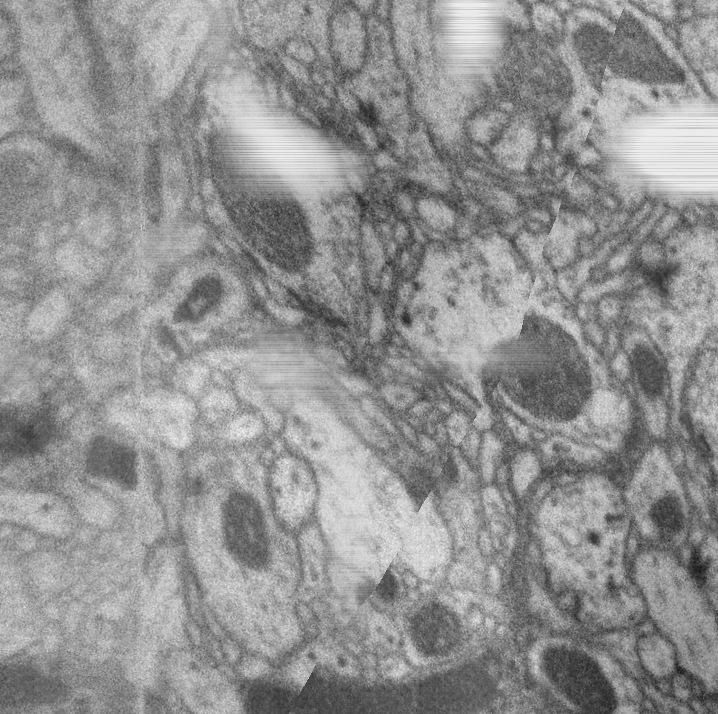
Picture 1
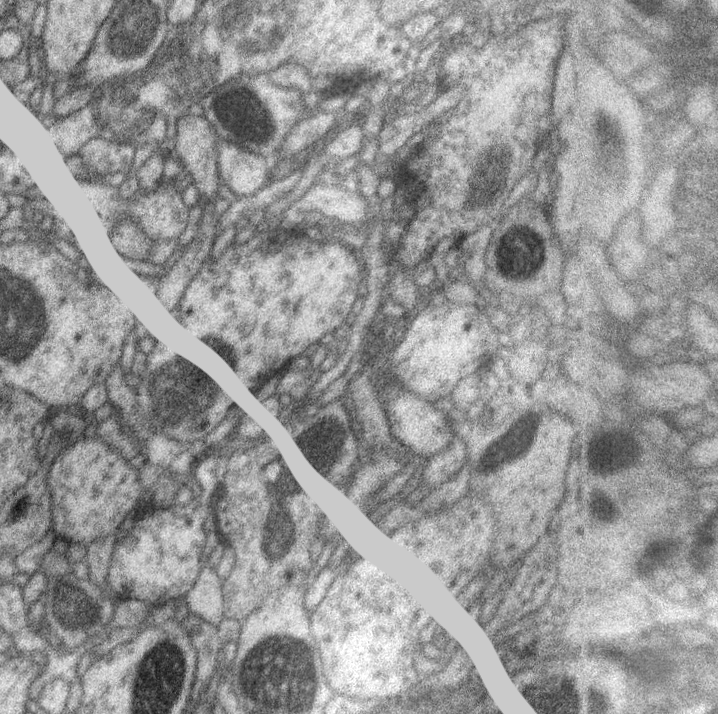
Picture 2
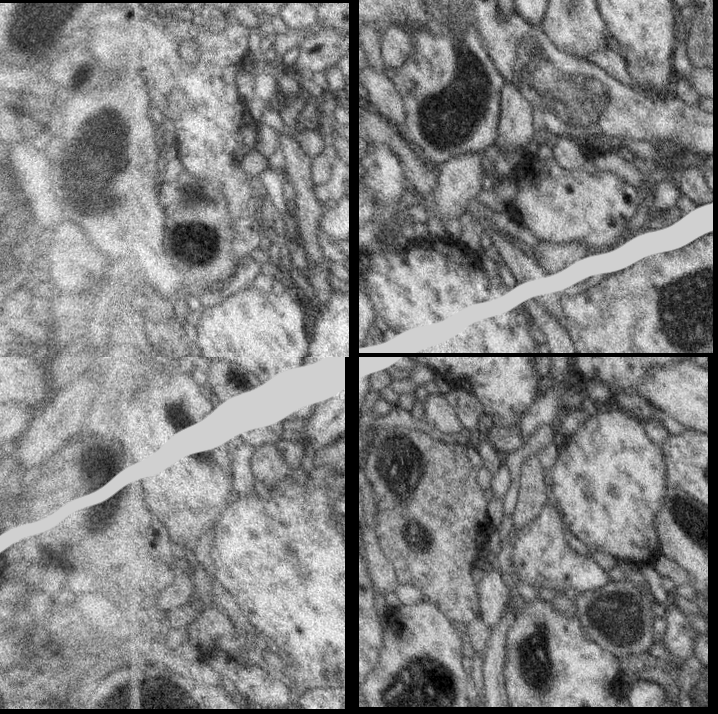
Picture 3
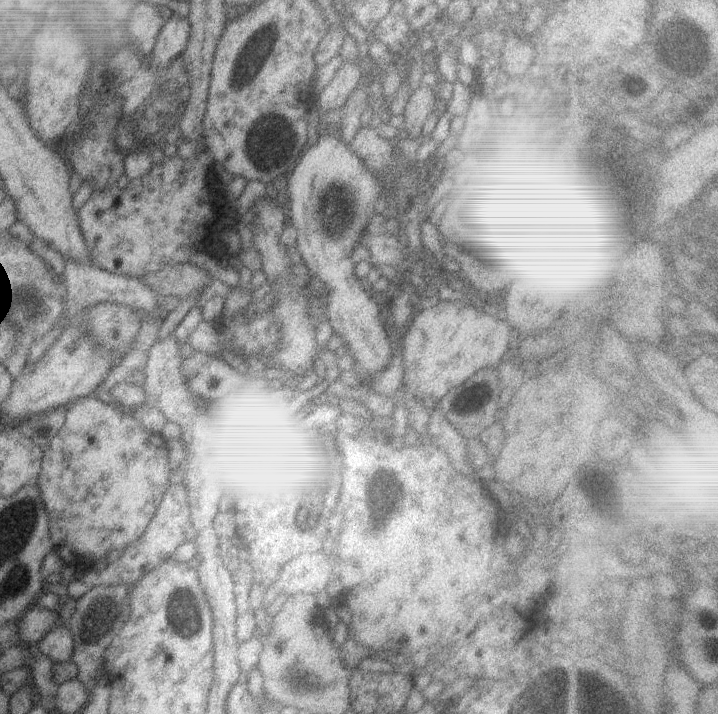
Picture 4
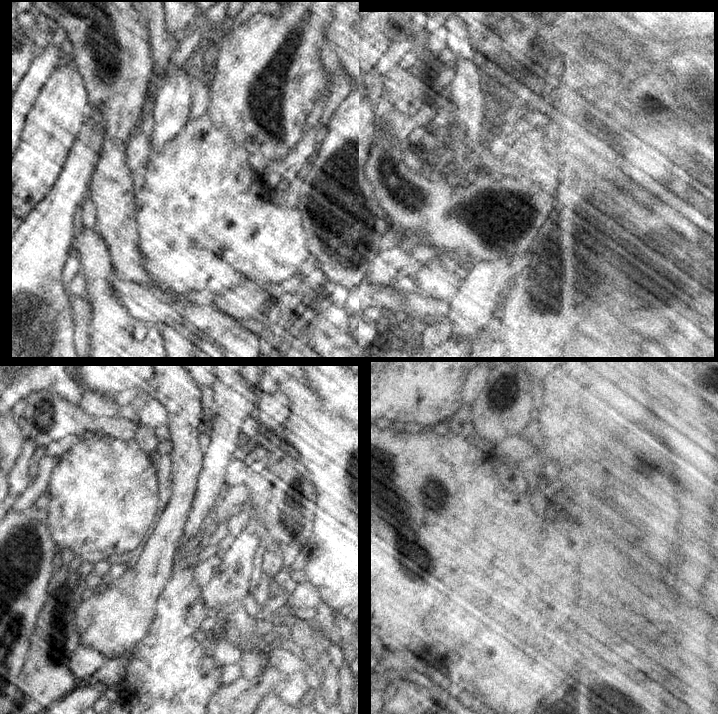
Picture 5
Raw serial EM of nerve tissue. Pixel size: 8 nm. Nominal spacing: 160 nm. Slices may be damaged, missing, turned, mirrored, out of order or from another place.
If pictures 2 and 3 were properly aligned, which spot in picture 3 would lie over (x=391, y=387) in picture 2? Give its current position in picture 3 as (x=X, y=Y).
(x=334, y=411)

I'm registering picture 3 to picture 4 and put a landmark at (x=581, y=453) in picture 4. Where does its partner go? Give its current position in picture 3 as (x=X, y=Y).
(x=119, y=442)

